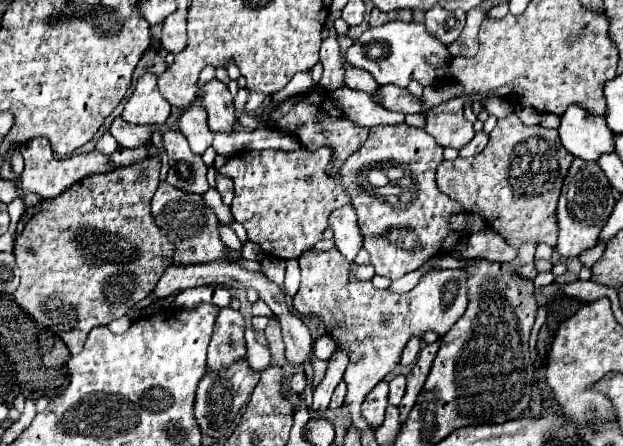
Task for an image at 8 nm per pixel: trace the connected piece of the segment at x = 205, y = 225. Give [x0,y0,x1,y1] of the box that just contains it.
[152,183,226,265]

